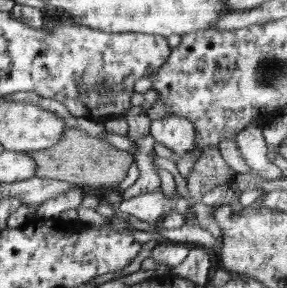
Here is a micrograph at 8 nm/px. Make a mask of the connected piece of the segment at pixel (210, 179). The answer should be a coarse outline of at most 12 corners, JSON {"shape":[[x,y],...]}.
{"shape":[[216,145],[200,148],[188,180],[192,204],[236,176]]}

